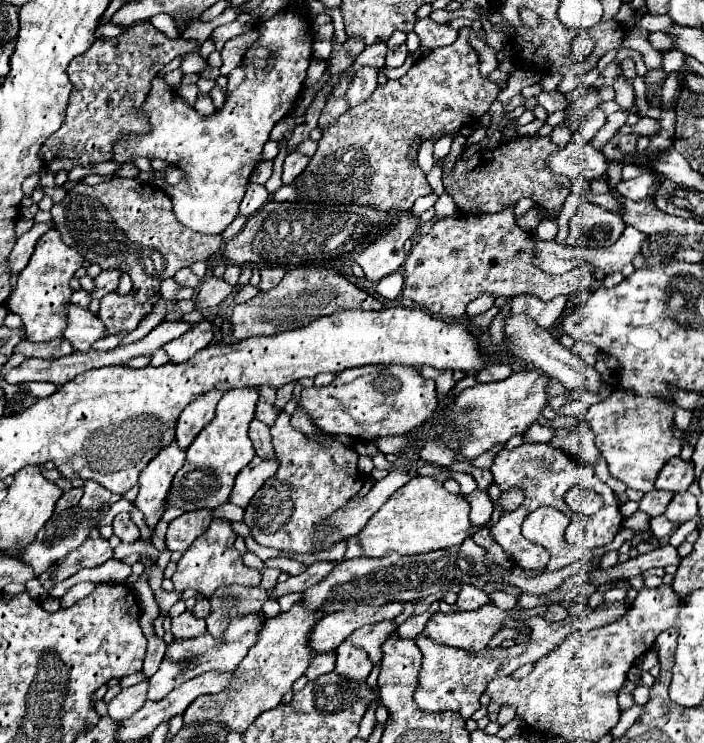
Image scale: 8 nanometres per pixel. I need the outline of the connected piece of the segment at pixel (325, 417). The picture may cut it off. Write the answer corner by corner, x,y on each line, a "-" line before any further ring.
359,366
343,370
329,386
305,388
301,406
313,416
317,428
327,434
347,434
355,440
369,442
373,438
407,434
427,422
435,408
437,396
433,382
421,378
411,366

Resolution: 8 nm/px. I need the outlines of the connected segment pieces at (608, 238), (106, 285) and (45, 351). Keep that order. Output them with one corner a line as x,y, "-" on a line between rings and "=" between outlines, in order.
585,202
569,220
567,244
585,248
611,246
623,234
623,230
625,222
621,216
=
105,270
105,272
101,272
101,274
93,280
93,282
95,282
95,288
89,292
91,298
103,298
105,294
117,290
119,276
121,276
119,270
=
59,337
53,341
45,343
21,342
21,346
17,346
17,352
25,354
26,358
40,358
44,360
53,360
59,356
67,356
69,352
73,352
73,346
69,342
65,342
65,338

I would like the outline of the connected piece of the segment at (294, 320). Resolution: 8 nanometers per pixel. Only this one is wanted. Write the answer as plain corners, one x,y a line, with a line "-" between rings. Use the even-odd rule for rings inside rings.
293,268
287,270
283,280
265,292
259,292
245,304
235,306
231,324
231,336
235,340
247,340
251,336
273,336
285,330
301,328
311,324
317,318
337,314
341,310
381,310
383,302
375,300
367,292
353,286
347,278
339,276
329,268

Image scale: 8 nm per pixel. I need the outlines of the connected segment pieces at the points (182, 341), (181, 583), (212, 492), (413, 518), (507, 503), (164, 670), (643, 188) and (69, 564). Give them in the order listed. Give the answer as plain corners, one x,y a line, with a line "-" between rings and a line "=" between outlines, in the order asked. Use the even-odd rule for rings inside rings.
201,320
191,330
187,330
181,338
167,342
163,350
169,354
171,362
179,364
179,362
189,360
195,352
207,348
211,340
213,340
213,324
209,320
=
213,520
211,526
189,546
189,550
181,556
177,562
177,570
173,574
173,584
177,592
183,592
187,588
195,588
199,594
209,598
219,586
229,584
245,584
245,586
259,586
261,574
259,570
247,568
241,560
241,554
235,550
235,538
237,534
231,528
231,522
227,520
=
237,388
223,394
223,398
217,404
215,418
193,440
193,444
187,450
185,466
175,474
169,492
169,508
179,506
185,512
189,512
199,508
215,508
229,500
235,476
255,456
247,430
251,420
255,418
257,400
259,400
259,392
255,388
=
418,475
401,486
369,518
367,526
359,532
359,544
367,558
383,558
387,552
413,556
461,544
471,528
467,498
449,494
431,476
=
507,490
507,492
501,494
499,506
501,506
503,510
513,510
513,508
521,506
521,498
523,498
521,490
=
255,610
255,612
247,614
247,616
233,618
221,638
213,638
209,632
205,632
205,634
201,634
197,638
173,640
171,644
167,644
167,652
165,652
165,658
163,658
159,670
149,678
149,700
165,698
165,694
169,694
169,690
175,690
177,686
181,686
189,678
195,678
195,676
199,676
203,672
211,672
211,670
229,672
229,670
235,670
237,664
249,652
249,648
259,640
259,632
261,632
265,620
267,620
265,614
261,610
=
645,174
629,180
629,182
617,182
615,184
617,190
621,190
621,194
625,194
625,198
631,200
643,200
645,194
649,194
649,178
645,178
=
99,528
89,532
89,538
73,552
69,552
63,559
55,562
56,569
52,575
52,580
63,581
81,568
95,568
101,566
113,558
113,548
109,542
99,534

